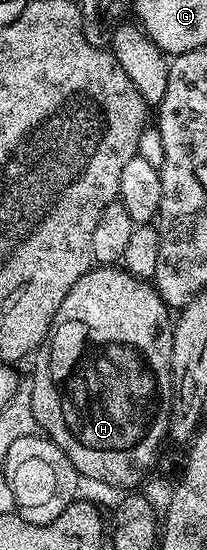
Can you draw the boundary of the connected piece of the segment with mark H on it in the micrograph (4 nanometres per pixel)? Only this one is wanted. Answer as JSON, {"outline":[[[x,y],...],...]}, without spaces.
{"outline":[[[95,265],[91,267],[72,289],[68,289],[68,297],[60,305],[60,309],[54,314],[54,320],[46,333],[46,340],[33,352],[34,380],[28,384],[30,392],[30,404],[32,413],[36,417],[39,428],[44,432],[45,438],[50,439],[72,461],[72,465],[78,471],[83,480],[95,479],[106,487],[130,487],[126,489],[138,489],[146,479],[146,474],[154,467],[158,459],[158,446],[162,438],[167,438],[170,430],[170,408],[172,406],[172,376],[170,374],[170,358],[172,357],[172,322],[171,308],[158,295],[147,280],[137,279],[132,272],[118,265]]]}

